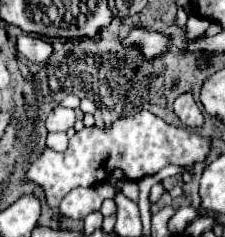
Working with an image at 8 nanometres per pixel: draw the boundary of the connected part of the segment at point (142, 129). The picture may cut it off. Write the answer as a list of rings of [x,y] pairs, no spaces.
[[[139,111],[131,117],[117,119],[109,129],[83,129],[69,139],[69,149],[65,153],[57,153],[53,149],[45,149],[39,159],[29,167],[27,181],[35,181],[43,185],[47,193],[49,207],[57,207],[59,201],[75,187],[91,187],[109,177],[109,173],[117,167],[123,169],[127,179],[141,179],[145,175],[153,175],[165,165],[187,167],[197,161],[205,161],[209,153],[209,139],[203,139],[187,129],[179,129],[167,125],[163,119],[149,111]]]

